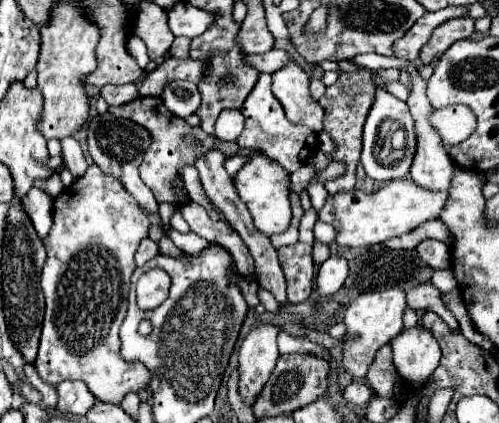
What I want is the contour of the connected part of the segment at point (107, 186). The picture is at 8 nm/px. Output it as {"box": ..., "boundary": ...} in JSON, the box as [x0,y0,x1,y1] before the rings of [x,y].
{"box":[35,164,151,404],"boundary":[[[91,164],[87,172],[53,202],[53,228],[43,240],[47,260],[41,274],[41,288],[45,294],[45,320],[35,368],[45,382],[57,386],[63,380],[83,380],[101,402],[119,404],[127,392],[147,390],[151,384],[151,370],[143,364],[127,364],[119,358],[119,326],[127,312],[129,280],[135,272],[135,252],[143,238],[149,236],[149,218],[137,206],[131,194],[113,178]]]}

